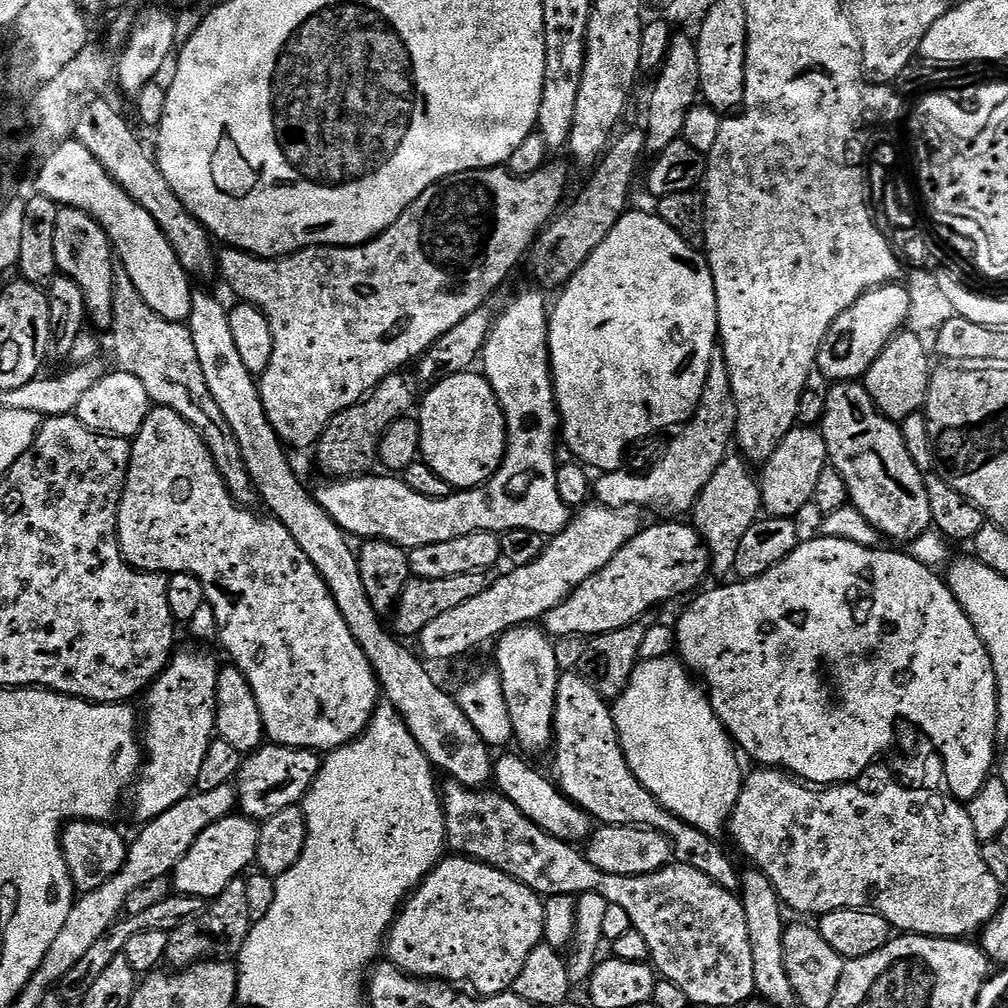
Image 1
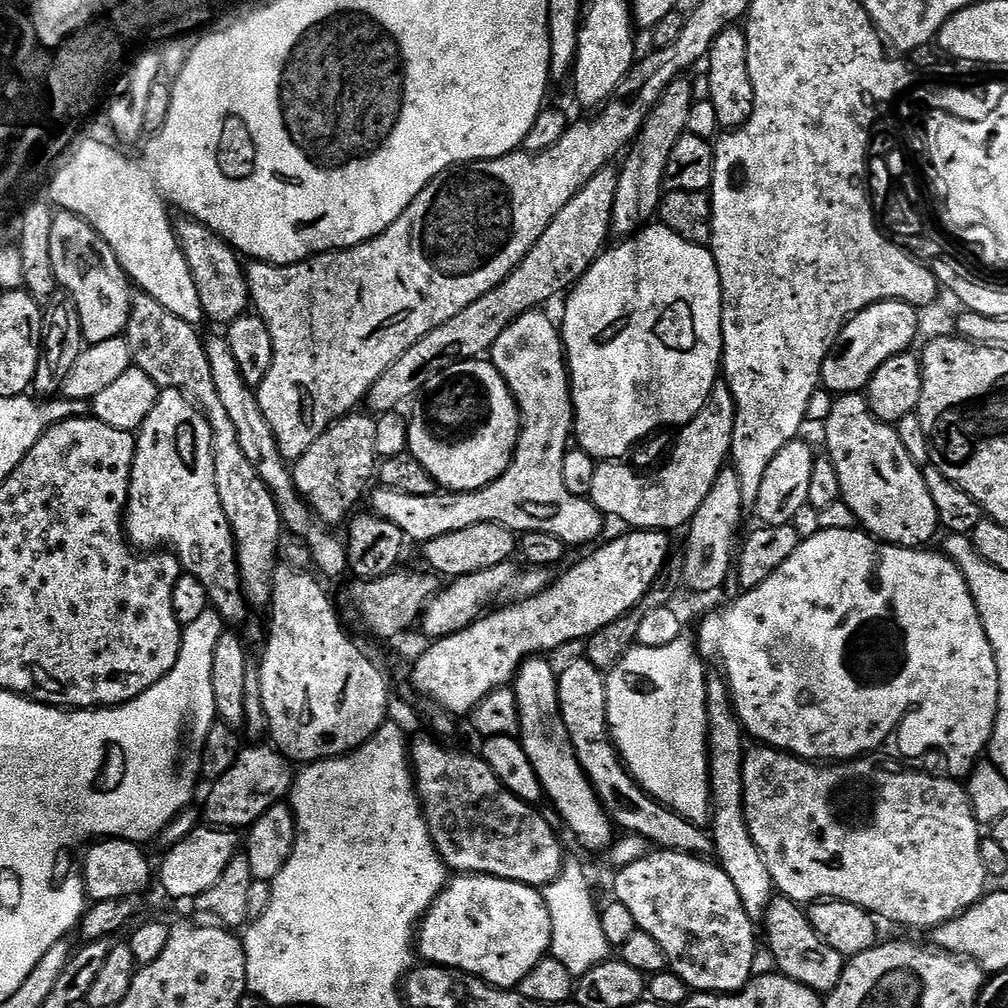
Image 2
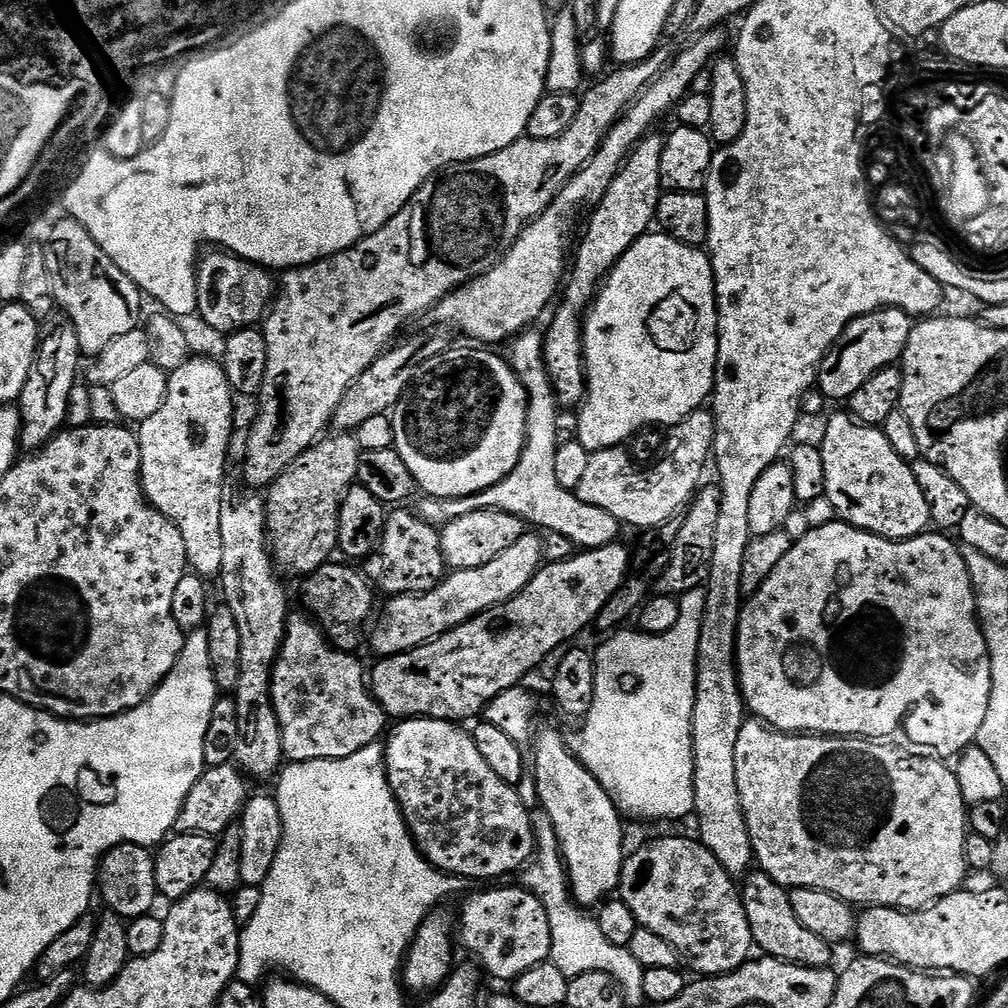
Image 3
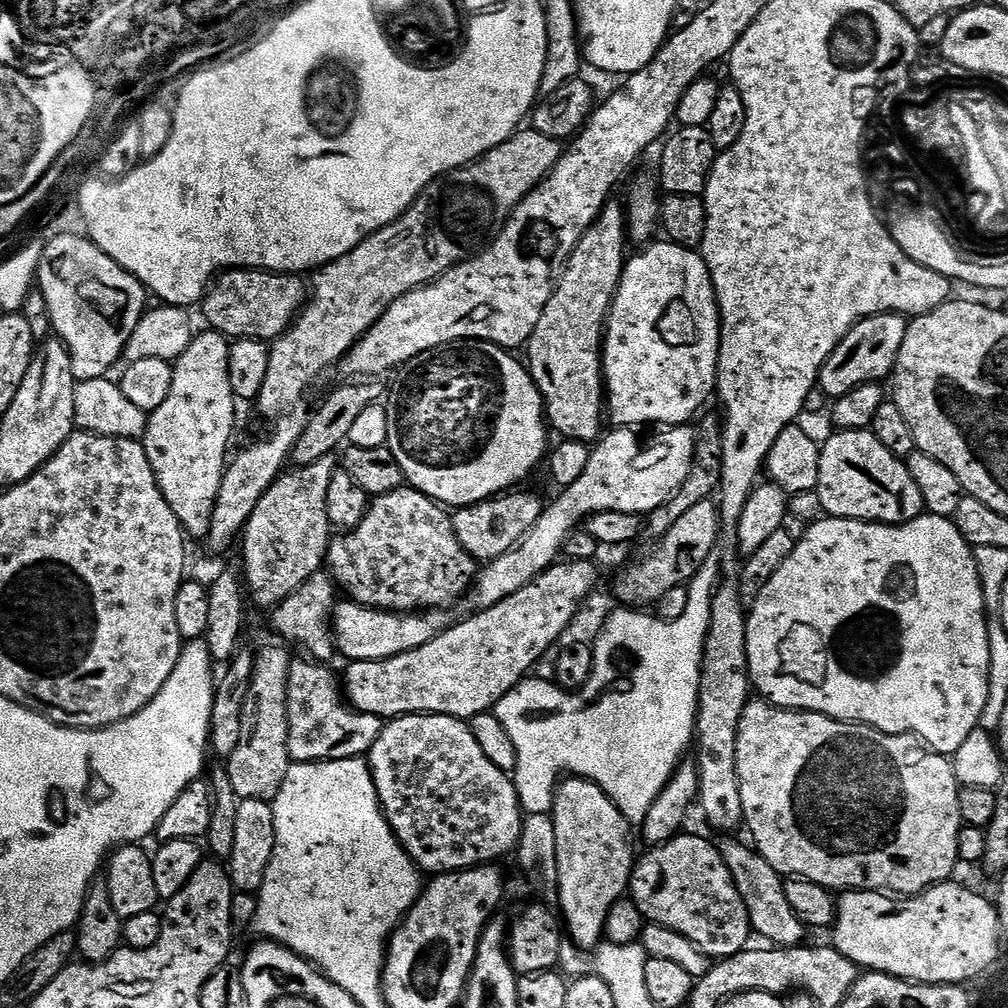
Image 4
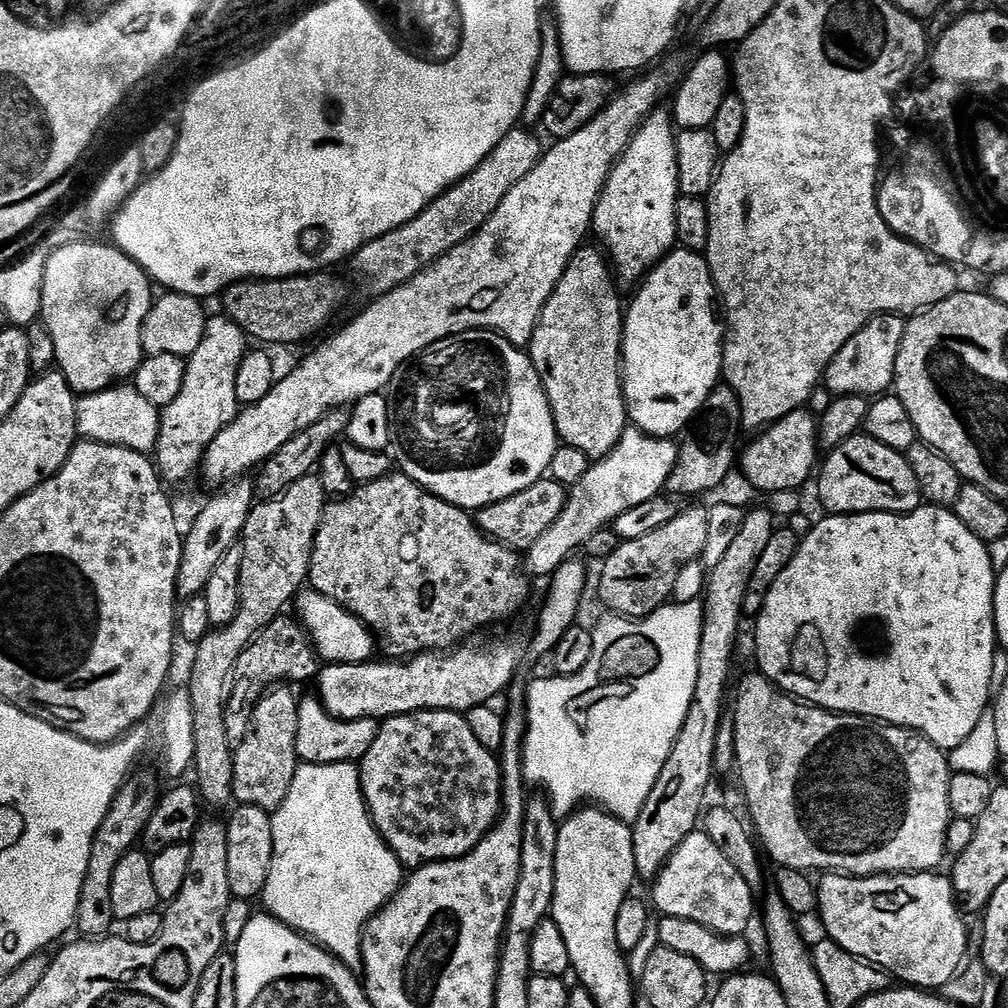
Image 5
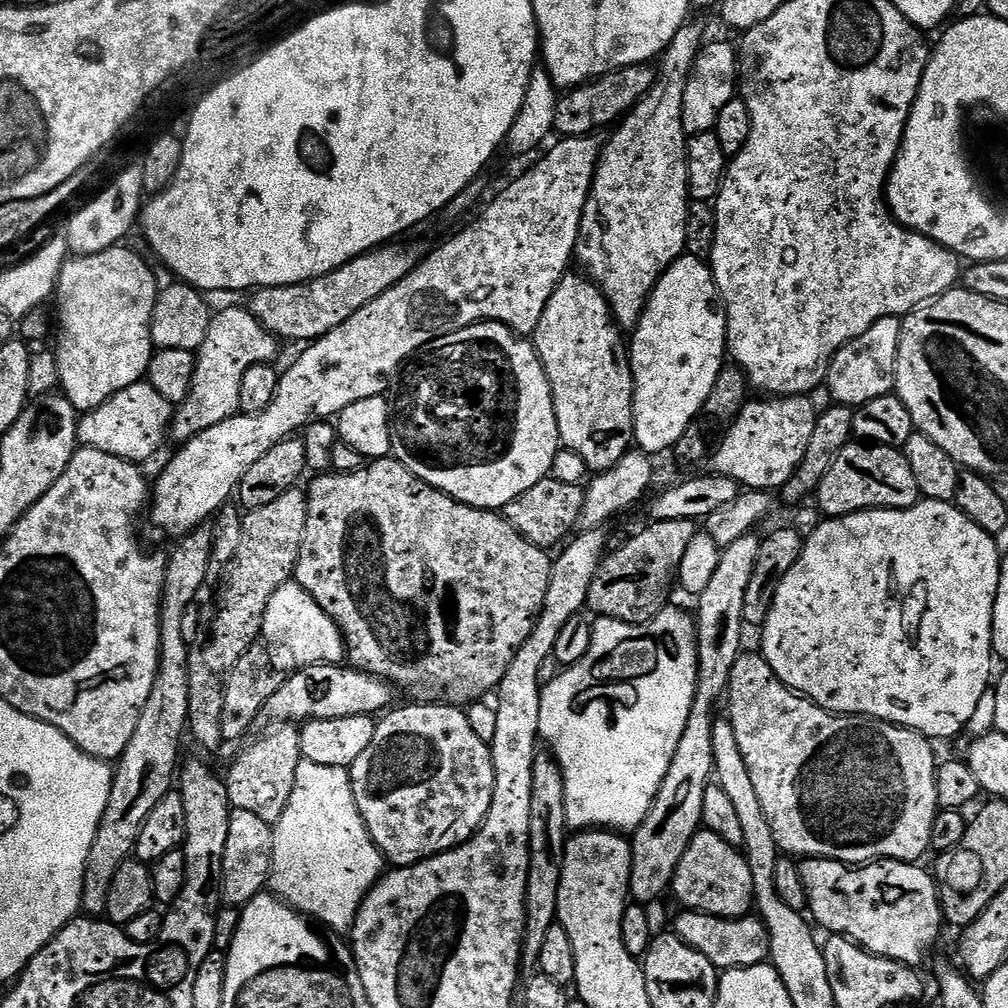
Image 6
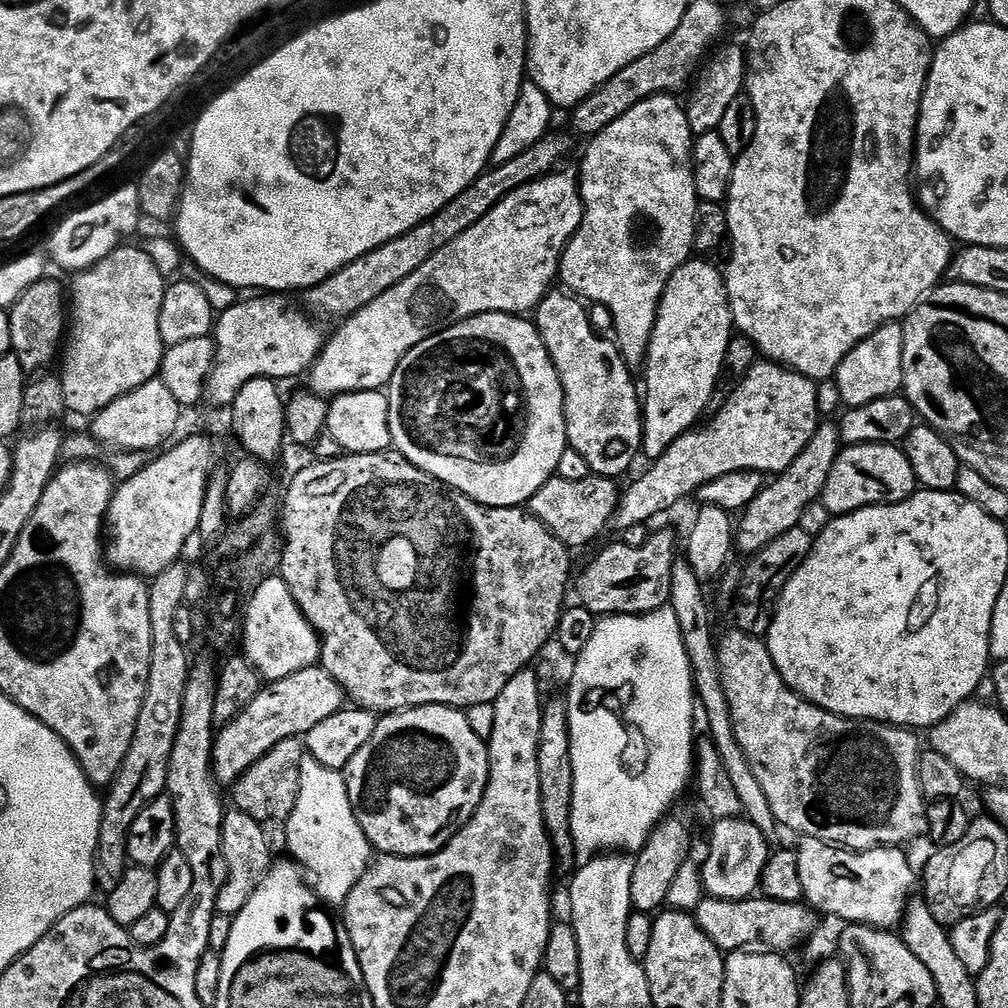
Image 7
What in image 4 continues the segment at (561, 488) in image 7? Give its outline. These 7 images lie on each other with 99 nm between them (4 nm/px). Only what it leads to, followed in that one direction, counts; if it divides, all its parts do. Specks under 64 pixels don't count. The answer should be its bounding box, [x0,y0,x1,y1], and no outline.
[451,490,546,562]

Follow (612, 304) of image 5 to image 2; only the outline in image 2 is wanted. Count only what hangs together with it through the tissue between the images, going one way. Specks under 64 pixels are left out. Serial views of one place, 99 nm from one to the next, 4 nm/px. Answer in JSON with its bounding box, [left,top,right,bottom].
[612,78,693,238]

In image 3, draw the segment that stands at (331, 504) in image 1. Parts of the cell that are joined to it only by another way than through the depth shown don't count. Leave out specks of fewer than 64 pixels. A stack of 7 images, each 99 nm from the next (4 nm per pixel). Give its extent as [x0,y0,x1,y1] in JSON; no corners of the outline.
[418,330,622,550]

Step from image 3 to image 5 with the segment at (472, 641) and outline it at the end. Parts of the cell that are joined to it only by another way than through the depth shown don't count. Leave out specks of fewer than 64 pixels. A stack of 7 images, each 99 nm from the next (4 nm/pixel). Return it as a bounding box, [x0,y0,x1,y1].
[318,640,520,720]

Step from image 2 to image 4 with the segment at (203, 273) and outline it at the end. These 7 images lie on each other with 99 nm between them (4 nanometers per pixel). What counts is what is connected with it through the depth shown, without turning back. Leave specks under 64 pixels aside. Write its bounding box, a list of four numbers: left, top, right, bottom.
[202,268,310,340]

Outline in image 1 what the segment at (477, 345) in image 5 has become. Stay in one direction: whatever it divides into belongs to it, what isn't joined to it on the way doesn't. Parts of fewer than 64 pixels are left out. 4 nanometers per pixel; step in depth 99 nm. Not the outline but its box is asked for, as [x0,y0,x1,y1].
[418,370,508,490]

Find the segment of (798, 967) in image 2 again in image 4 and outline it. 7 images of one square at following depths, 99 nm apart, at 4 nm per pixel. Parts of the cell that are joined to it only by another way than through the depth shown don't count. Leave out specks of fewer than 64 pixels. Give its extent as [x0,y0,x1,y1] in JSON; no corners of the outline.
[718,838,806,948]

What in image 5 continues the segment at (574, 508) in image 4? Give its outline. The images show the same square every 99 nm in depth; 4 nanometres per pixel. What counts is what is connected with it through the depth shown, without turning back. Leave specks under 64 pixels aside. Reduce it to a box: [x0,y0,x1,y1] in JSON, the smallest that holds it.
[527,426,677,577]

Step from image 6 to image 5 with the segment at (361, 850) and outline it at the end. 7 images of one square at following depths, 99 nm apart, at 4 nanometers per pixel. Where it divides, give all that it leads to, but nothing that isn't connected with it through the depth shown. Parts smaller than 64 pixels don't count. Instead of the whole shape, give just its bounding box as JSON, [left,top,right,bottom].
[262,762,406,970]

